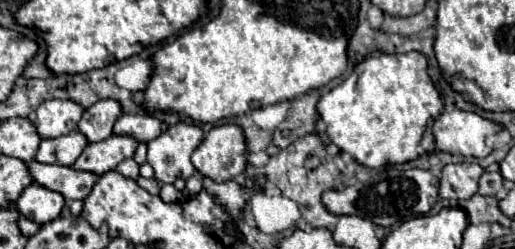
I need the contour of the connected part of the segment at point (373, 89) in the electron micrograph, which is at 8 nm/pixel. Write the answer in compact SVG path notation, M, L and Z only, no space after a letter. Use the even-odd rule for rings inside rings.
M377 51L372 53L368 60L356 64L352 74L342 84L322 94L316 104L316 110L320 120L324 120L326 124L326 134L330 142L336 144L340 152L350 154L362 166L380 168L386 164L404 164L408 158L406 146L414 146L420 142L422 134L428 126L432 126L442 106L444 98L430 82L426 74L426 58L420 52L383 54Z

